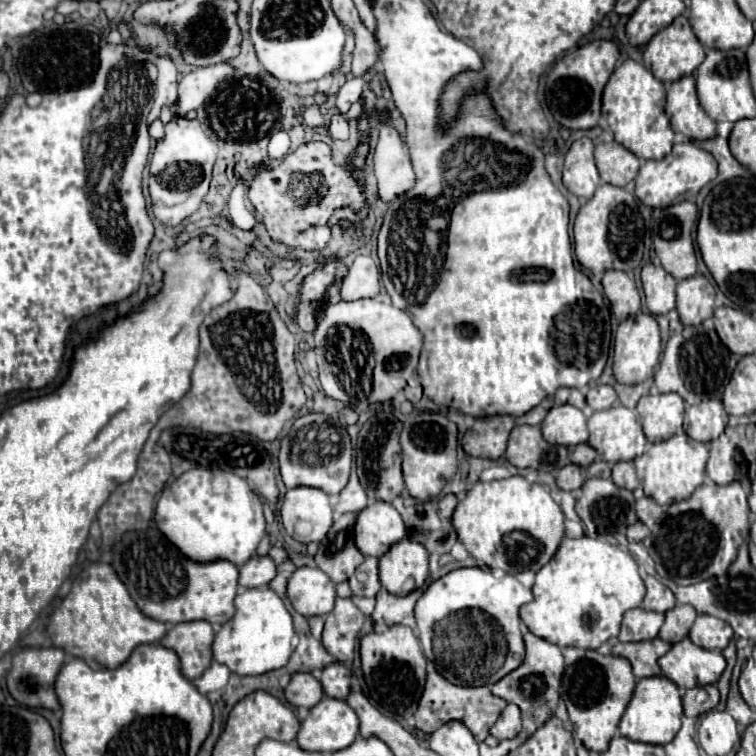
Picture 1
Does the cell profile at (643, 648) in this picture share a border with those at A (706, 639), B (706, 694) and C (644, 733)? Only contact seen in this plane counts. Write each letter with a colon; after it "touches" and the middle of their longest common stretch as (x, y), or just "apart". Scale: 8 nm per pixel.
A: apart
B: apart
C: touches (649, 676)

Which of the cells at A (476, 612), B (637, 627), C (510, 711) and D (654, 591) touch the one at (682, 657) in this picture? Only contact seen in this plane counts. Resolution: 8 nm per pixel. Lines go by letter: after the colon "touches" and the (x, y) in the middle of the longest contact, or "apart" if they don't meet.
A: apart
B: apart
C: apart
D: apart

